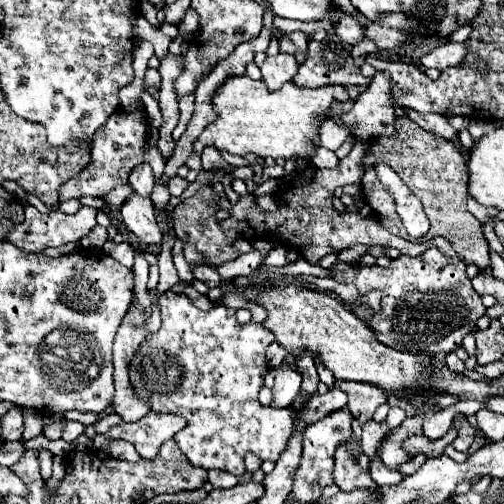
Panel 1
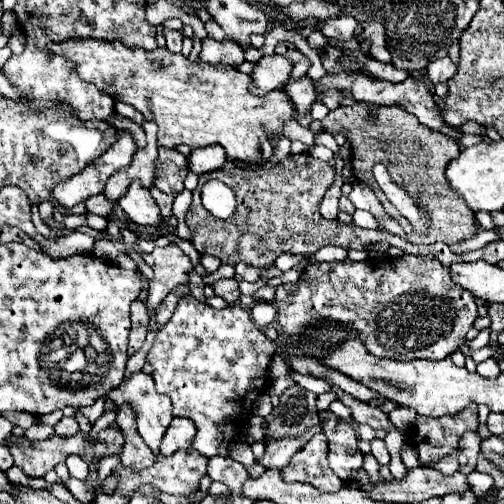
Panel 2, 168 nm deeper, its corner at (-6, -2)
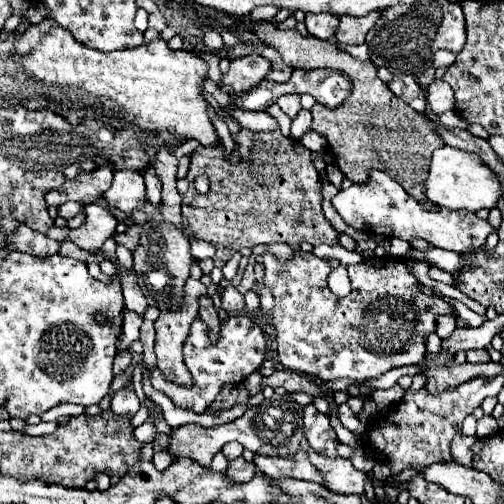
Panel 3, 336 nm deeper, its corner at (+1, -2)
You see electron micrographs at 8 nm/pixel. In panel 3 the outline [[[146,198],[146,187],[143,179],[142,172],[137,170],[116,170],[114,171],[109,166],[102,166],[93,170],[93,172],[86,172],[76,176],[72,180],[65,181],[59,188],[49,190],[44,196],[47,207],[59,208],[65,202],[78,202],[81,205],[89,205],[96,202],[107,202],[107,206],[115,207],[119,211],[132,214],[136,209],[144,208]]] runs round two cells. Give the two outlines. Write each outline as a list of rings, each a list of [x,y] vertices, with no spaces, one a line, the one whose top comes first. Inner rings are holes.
[[[102,166],[76,176],[72,180],[65,181],[59,188],[49,190],[44,196],[47,207],[59,208],[65,202],[78,202],[81,205],[89,205],[101,202],[103,192],[110,188],[113,181],[114,170],[109,166]]]
[[[116,170],[110,188],[103,192],[102,200],[109,207],[132,214],[136,209],[144,208],[146,187],[142,172],[137,170]]]

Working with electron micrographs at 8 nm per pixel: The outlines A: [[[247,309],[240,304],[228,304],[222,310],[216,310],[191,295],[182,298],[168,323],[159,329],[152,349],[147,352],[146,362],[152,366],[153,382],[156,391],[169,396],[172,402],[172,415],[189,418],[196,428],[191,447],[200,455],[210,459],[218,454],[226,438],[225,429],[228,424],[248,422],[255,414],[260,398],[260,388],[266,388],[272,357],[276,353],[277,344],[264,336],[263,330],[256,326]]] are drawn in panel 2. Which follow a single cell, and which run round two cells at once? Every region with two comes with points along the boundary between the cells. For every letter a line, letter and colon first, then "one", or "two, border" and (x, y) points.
A: one

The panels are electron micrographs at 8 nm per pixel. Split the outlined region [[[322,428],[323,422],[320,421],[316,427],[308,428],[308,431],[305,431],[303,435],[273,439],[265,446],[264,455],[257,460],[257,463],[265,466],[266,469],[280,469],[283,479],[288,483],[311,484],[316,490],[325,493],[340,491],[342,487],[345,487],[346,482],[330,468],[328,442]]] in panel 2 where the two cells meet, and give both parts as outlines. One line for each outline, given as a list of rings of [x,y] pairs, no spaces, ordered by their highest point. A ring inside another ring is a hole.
[[[320,421],[316,427],[308,428],[303,435],[284,437],[284,439],[273,439],[272,442],[265,446],[266,450],[262,458],[257,460],[266,469],[283,470],[288,466],[294,454],[304,448],[304,445],[310,441],[315,434],[322,432],[323,422]]]
[[[323,432],[315,434],[300,451],[294,454],[288,466],[281,470],[285,481],[311,484],[325,493],[337,492],[346,482],[330,468],[328,462],[328,442]]]

